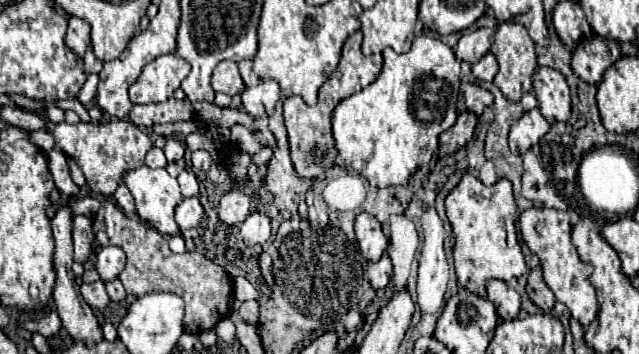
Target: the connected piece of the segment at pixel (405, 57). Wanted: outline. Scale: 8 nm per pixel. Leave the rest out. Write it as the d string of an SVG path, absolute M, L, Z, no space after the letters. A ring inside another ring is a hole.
M418 36L418 38L414 38L412 48L410 48L408 52L404 52L404 54L396 54L392 48L386 48L386 50L382 52L382 56L384 56L384 68L382 68L380 76L378 76L370 86L366 86L366 88L360 90L358 94L352 94L350 98L342 100L342 102L336 106L336 110L334 110L334 114L332 114L334 144L336 144L336 150L338 150L340 158L342 158L344 168L362 174L372 186L376 186L376 188L408 186L410 176L412 176L420 166L426 166L426 164L430 162L432 154L438 150L438 136L456 122L456 98L458 98L458 88L460 88L460 64L458 64L452 48L448 48L444 42L440 42L440 40L436 40L436 38L430 38L430 36Z

